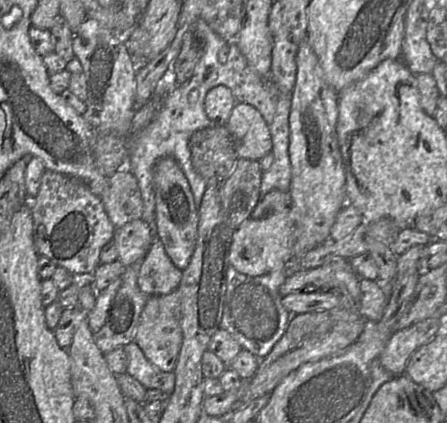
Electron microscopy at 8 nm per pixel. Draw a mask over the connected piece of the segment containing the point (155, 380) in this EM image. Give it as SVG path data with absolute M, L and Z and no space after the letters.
M134 343L123 347L127 356L127 373L139 381L146 389L158 389L172 394L175 388L174 372L164 372L145 357L140 347Z

